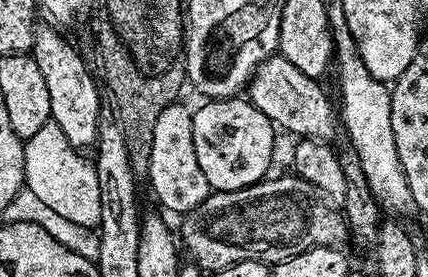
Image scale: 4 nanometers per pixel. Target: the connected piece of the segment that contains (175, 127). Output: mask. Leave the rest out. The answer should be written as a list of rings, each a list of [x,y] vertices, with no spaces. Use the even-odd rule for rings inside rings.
[[[173,103],[164,107],[156,120],[152,133],[152,151],[148,183],[154,188],[158,201],[166,209],[177,215],[190,213],[212,190],[208,179],[204,179],[204,171],[200,171],[200,163],[196,163],[196,147],[192,143],[192,113],[181,103]]]

